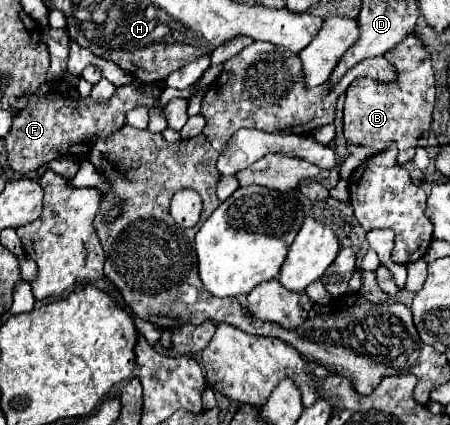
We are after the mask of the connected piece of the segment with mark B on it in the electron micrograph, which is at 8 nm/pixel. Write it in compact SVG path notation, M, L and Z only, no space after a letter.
M414 36L402 40L398 46L386 52L384 57L398 71L398 80L388 86L376 80L360 78L348 86L342 118L344 138L354 146L374 150L382 150L394 140L398 142L398 164L404 166L414 158L418 140L432 122L434 72L426 48Z

